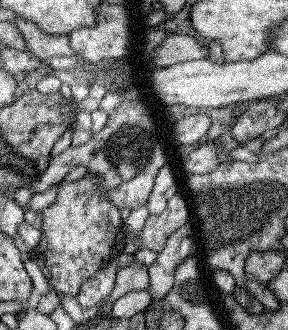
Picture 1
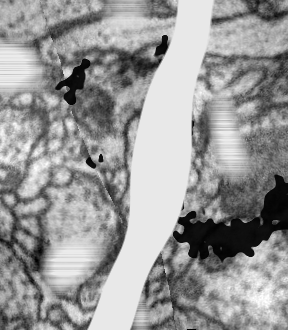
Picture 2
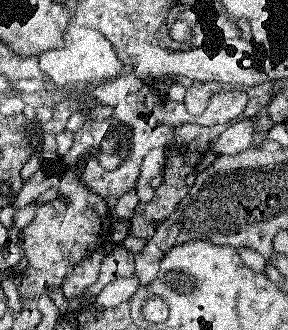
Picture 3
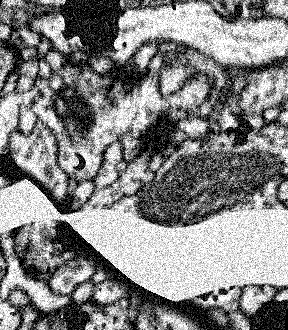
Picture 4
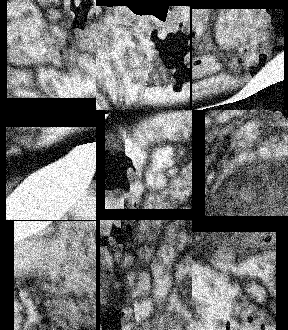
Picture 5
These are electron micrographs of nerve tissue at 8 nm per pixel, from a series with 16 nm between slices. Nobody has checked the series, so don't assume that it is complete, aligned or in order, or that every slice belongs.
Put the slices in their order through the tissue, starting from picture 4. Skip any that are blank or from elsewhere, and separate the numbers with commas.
4, 2, 5, 1, 3

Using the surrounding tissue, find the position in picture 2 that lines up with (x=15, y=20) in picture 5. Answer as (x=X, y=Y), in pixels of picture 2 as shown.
(x=17, y=0)

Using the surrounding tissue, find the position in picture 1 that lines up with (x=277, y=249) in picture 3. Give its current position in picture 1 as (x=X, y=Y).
(x=247, y=270)

